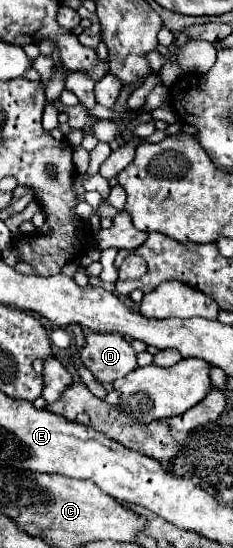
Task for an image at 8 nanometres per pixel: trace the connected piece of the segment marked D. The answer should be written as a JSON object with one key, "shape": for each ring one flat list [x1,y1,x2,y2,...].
{"shape":[[90,332,80,356,100,384,112,384,138,368,136,352,122,334]]}

